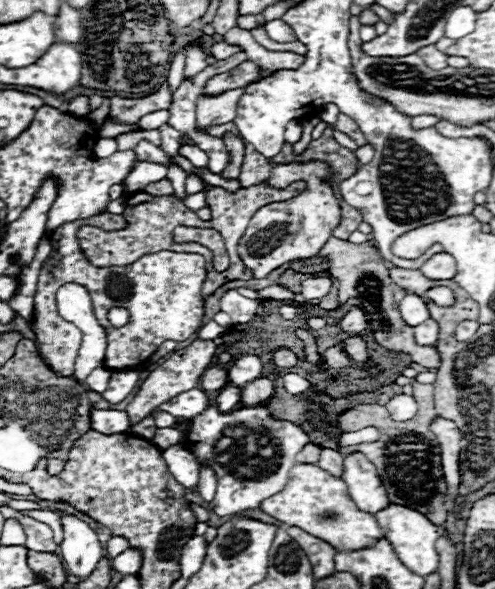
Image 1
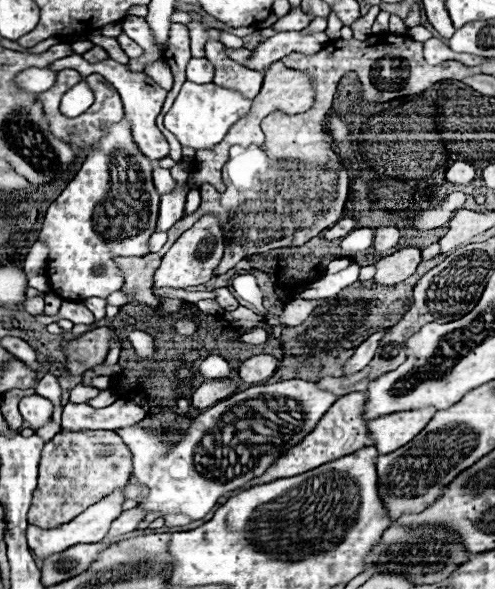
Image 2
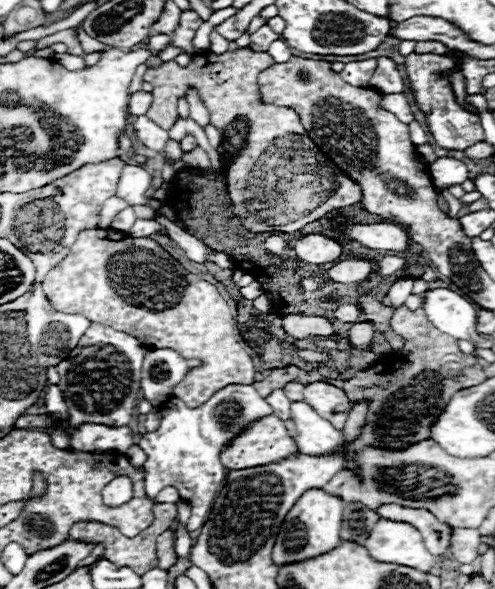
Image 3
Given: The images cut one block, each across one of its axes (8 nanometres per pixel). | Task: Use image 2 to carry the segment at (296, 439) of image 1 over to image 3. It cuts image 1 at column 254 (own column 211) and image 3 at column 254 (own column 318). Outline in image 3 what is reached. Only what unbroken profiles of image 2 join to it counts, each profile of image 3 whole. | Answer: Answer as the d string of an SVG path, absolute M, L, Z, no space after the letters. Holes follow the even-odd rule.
M228 384L198 408L188 408L182 400L170 398L158 406L162 412L160 428L140 438L138 446L146 452L146 494L154 500L164 486L174 486L180 498L192 508L190 530L198 530L208 520L210 508L226 480L226 468L220 462L222 448L250 422L272 414L274 410L250 384Z

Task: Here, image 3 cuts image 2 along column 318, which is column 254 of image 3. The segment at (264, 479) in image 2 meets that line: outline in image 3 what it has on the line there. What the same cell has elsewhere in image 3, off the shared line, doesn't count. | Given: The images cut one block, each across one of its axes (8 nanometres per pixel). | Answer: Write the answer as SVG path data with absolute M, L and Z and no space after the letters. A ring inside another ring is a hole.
M268 414L256 422L252 422L248 428L244 428L224 450L222 450L222 464L228 470L242 470L242 468L252 468L252 466L262 466L262 464L270 464L270 462L278 462L286 456L292 456L294 452L298 452L294 440L290 440L284 422L274 416Z

